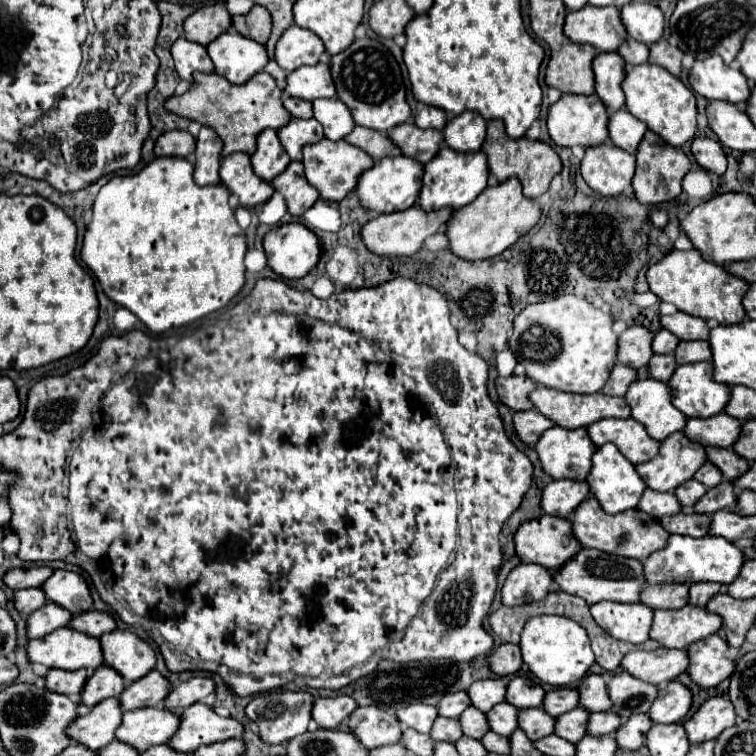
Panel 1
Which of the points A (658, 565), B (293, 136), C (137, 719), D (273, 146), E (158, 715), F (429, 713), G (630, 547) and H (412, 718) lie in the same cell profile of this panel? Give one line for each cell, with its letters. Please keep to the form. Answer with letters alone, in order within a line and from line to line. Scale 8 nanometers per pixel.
A
B
C E
D
F H
G

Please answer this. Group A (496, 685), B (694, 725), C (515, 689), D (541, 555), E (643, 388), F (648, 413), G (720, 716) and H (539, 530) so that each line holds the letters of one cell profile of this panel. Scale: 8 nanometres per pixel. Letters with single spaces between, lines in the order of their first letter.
A
B G
C
D H
E F

